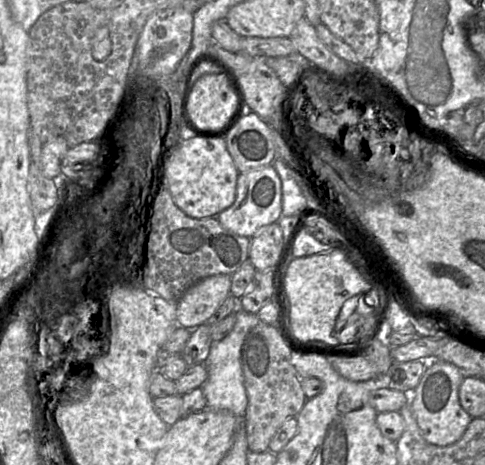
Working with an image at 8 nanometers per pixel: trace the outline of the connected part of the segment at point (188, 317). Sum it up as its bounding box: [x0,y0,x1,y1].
[177,274,231,330]

